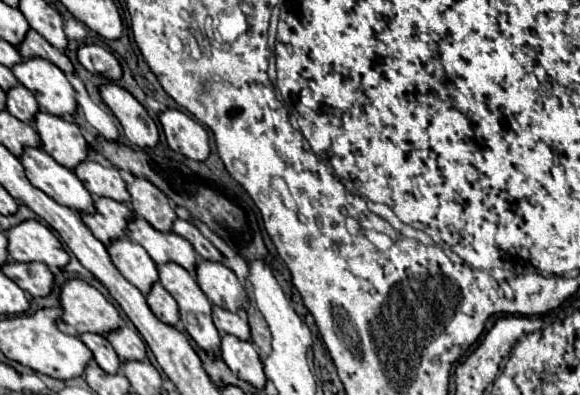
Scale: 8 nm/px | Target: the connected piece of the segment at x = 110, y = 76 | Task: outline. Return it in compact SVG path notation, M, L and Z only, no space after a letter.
M82 44L78 48L78 62L92 74L98 74L106 80L118 80L122 76L122 68L118 60L106 48L98 44Z

